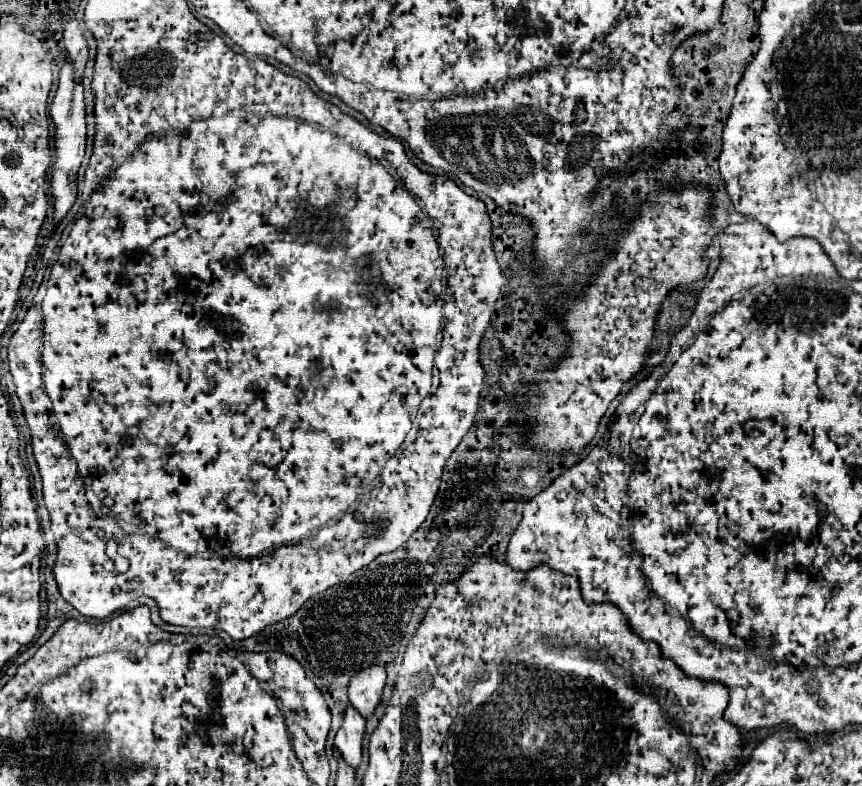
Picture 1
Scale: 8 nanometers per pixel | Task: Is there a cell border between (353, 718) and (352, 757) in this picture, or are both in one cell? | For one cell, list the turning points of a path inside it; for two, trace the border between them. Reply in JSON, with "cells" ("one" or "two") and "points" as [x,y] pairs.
{"cells":"one","points":[[350,738]]}

